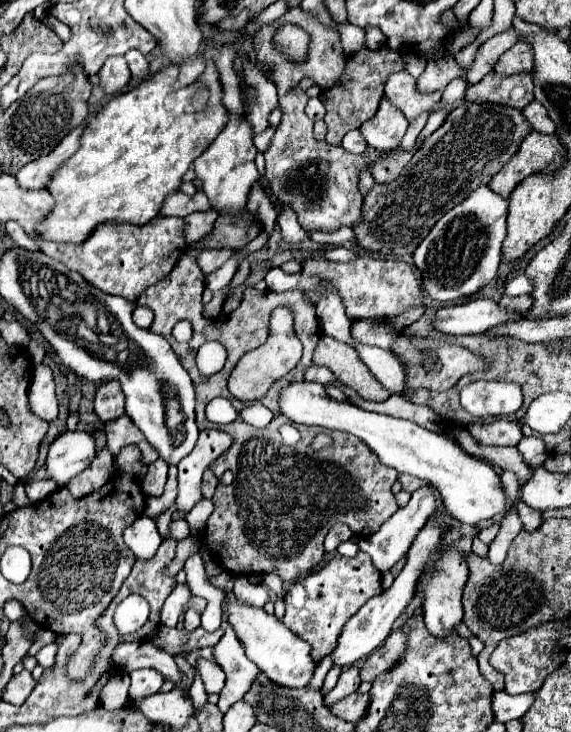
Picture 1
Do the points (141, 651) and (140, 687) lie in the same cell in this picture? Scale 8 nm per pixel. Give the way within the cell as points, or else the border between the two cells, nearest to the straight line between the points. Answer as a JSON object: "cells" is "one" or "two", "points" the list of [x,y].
{"cells":"two","points":[[130,673],[134,672],[135,670],[140,670],[141,668],[152,668],[153,670],[157,670],[159,674],[162,674],[164,678]]}

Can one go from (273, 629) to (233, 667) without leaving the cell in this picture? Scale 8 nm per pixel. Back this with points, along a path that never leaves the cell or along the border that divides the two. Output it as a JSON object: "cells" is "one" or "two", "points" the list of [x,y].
{"cells":"two","points":[[227,619],[230,629],[234,630],[235,636],[243,645],[245,654],[259,666],[262,673]]}

